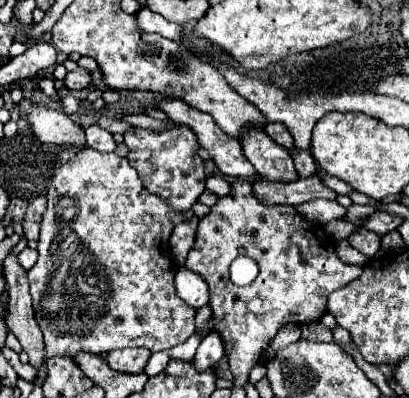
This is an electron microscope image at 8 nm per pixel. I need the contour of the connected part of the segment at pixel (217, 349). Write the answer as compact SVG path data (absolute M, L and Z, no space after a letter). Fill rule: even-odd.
M209 332L203 338L201 346L197 348L193 364L199 372L203 372L203 370L209 370L209 368L215 368L217 362L223 358L223 354L225 354L225 346L221 344L221 334Z

